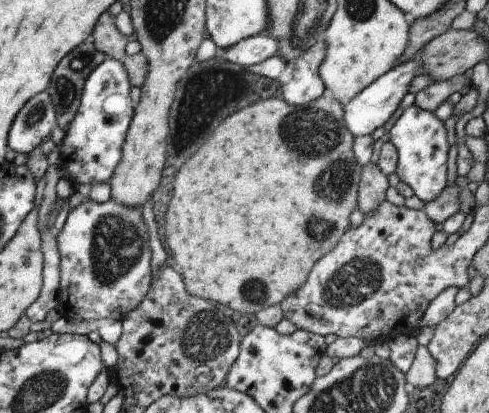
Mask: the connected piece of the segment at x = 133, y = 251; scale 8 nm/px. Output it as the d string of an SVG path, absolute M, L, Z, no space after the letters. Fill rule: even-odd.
M111 196L106 202L97 203L90 197L84 198L80 204L74 206L72 210L67 212L64 224L55 236L55 243L57 244L57 251L59 254L58 272L59 272L59 286L60 299L55 310L60 317L68 318L76 322L89 321L94 319L111 318L112 320L121 321L125 315L131 310L134 310L140 300L144 298L146 291L149 289L150 281L150 246L148 245L148 232L146 226L142 221L140 215L141 206L124 206L122 203L116 202Z

